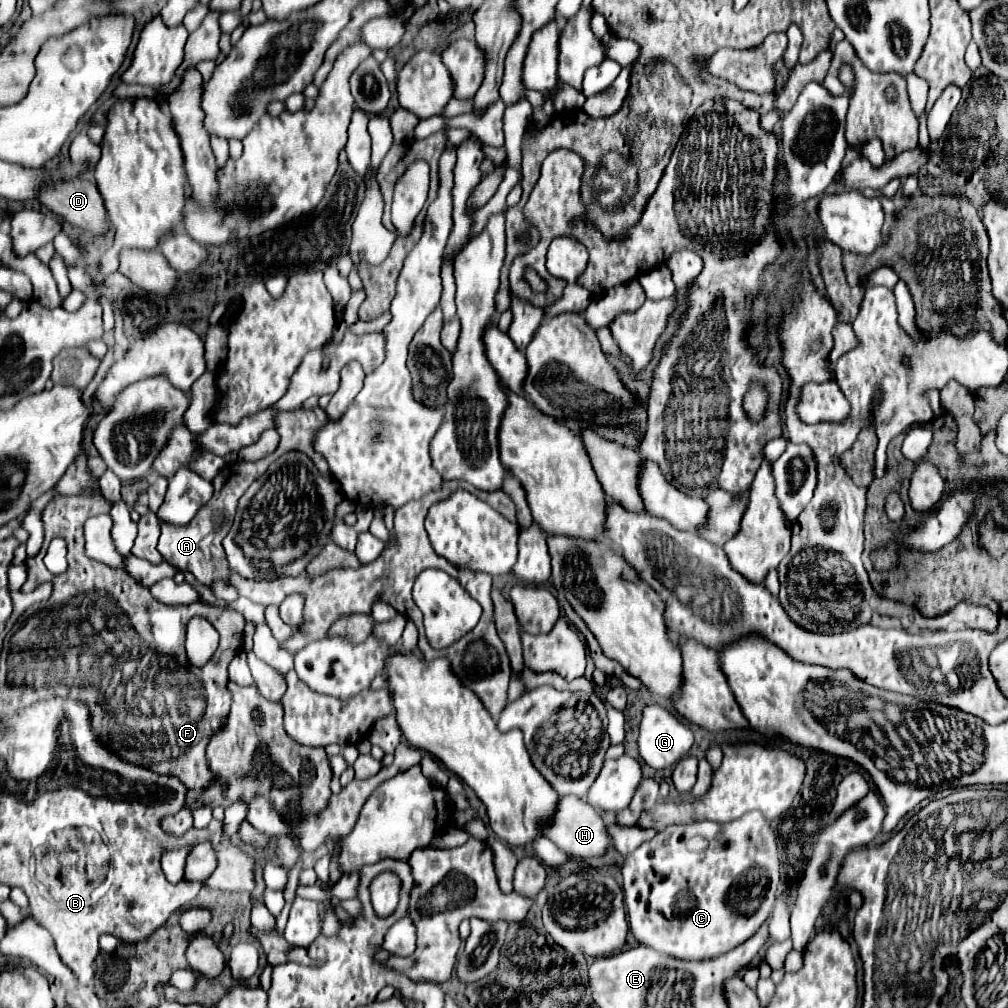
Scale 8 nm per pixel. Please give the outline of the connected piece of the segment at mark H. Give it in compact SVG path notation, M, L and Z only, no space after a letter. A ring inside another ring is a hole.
M561 796L555 808L555 816L551 816L543 826L541 826L541 834L545 838L549 838L557 848L561 848L567 854L573 856L599 856L607 850L607 846L611 844L611 838L607 834L607 826L601 818L601 814L587 802L583 802L577 796Z

